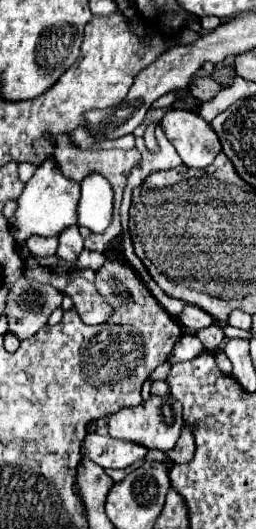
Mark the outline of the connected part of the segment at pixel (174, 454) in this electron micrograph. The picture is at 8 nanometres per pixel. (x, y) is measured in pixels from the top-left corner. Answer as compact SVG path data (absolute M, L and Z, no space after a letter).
M183 427L183 433L179 437L179 445L175 445L175 449L167 451L167 459L173 461L173 463L187 463L191 461L193 457L193 451L195 451L195 445L193 445L193 437L191 437L191 429L189 427Z

